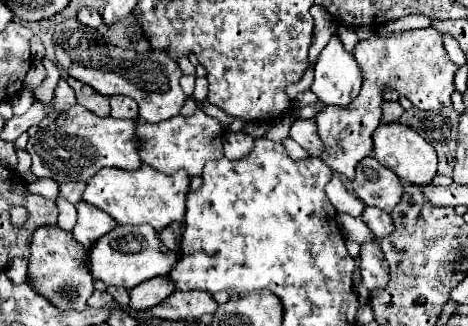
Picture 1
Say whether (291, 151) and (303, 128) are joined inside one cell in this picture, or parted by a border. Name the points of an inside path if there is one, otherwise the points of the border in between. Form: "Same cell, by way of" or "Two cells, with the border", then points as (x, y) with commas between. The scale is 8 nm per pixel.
Two cells, with the border (288, 135), (292, 137), (292, 139), (296, 143), (298, 143), (298, 145), (301, 145), (309, 153), (309, 156)

